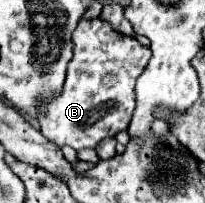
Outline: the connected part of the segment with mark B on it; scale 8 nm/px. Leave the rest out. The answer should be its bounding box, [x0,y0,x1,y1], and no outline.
[37,18,151,150]

